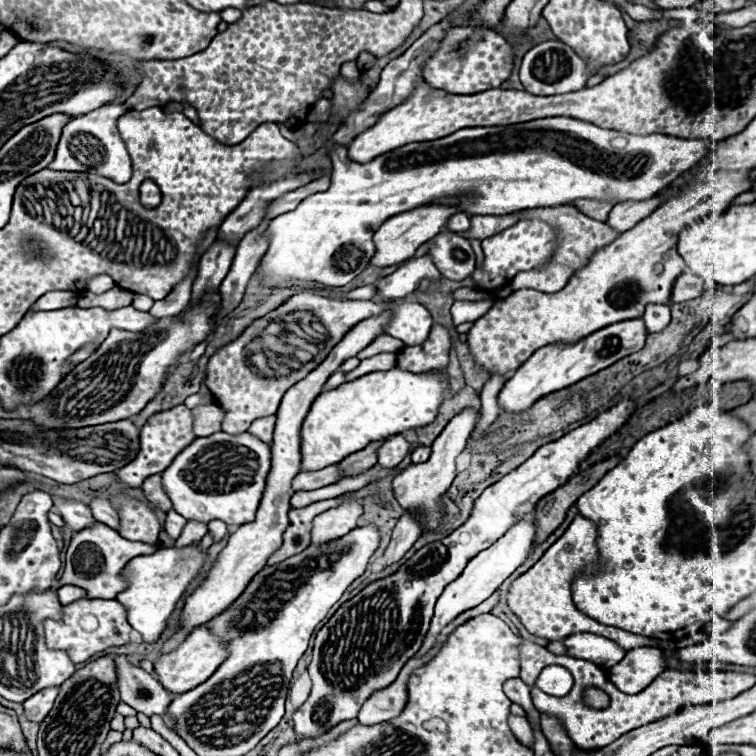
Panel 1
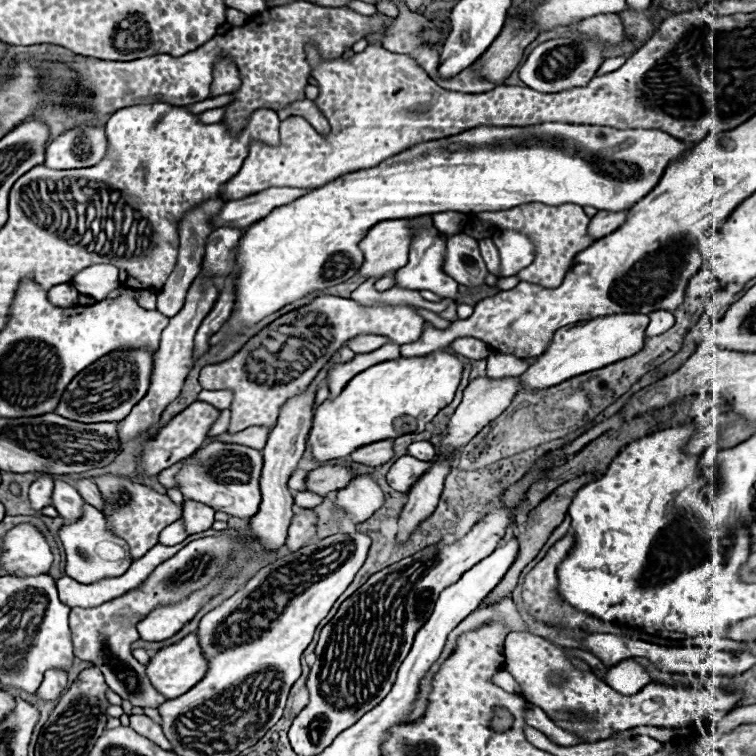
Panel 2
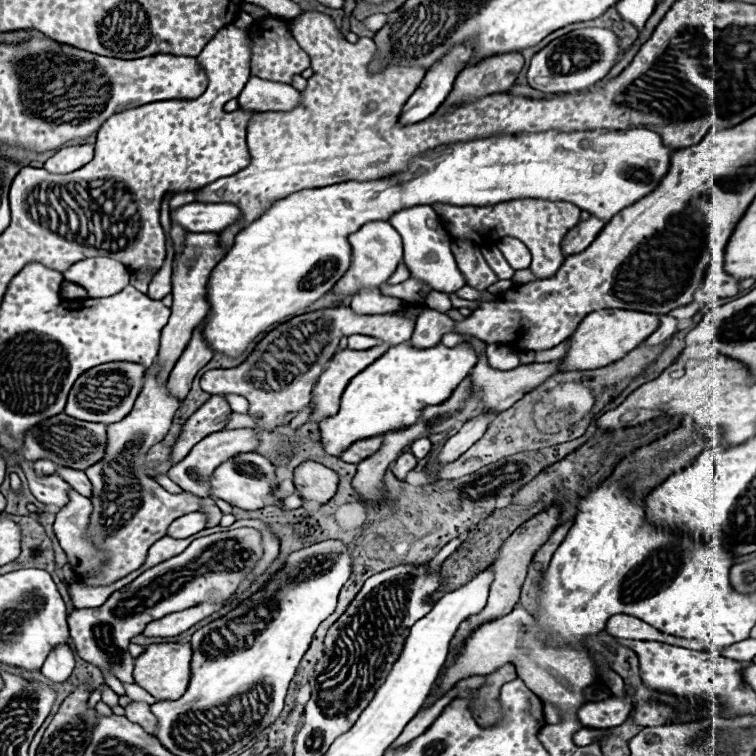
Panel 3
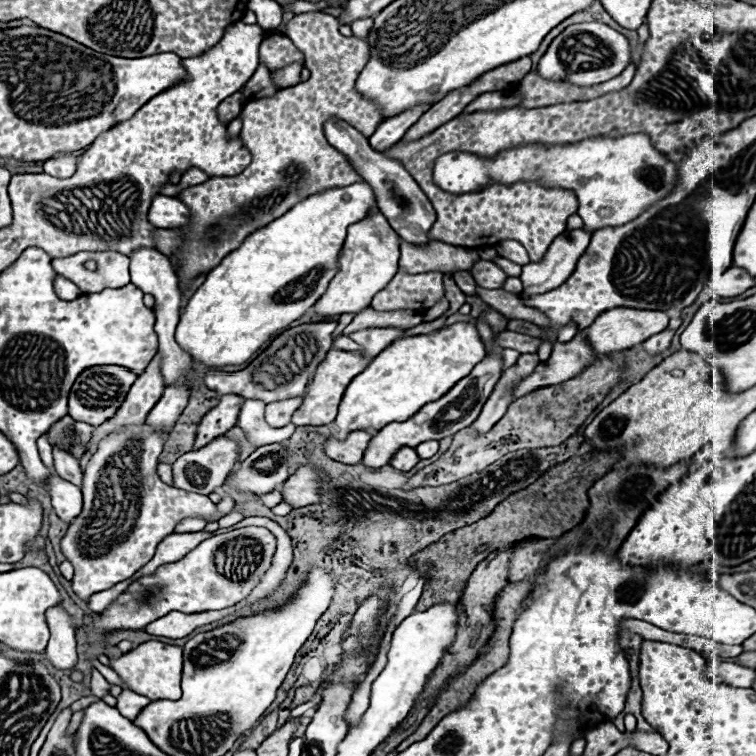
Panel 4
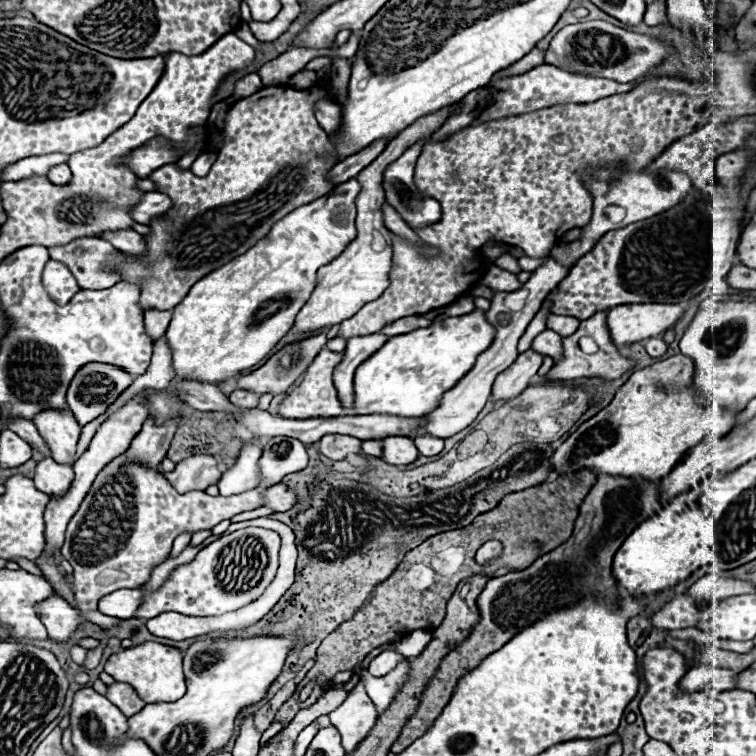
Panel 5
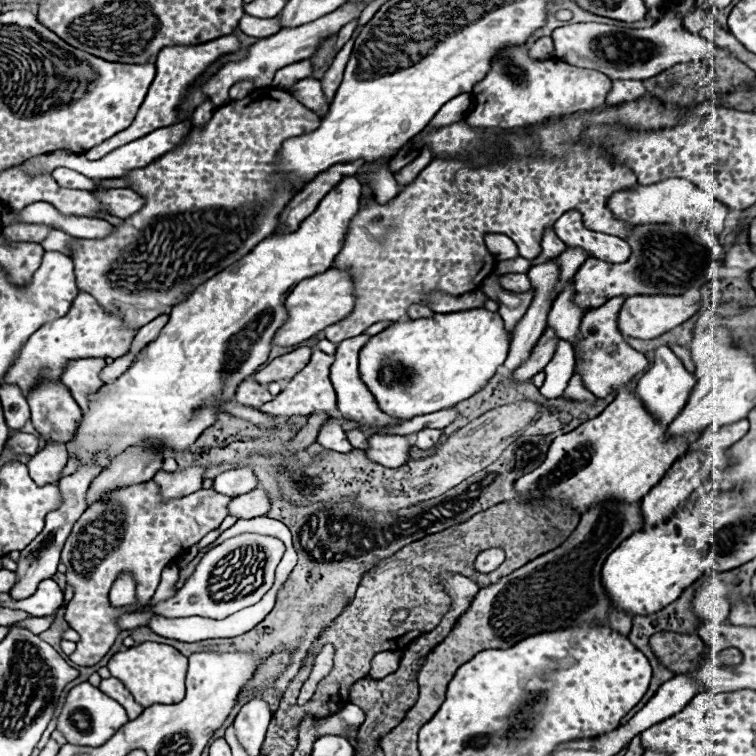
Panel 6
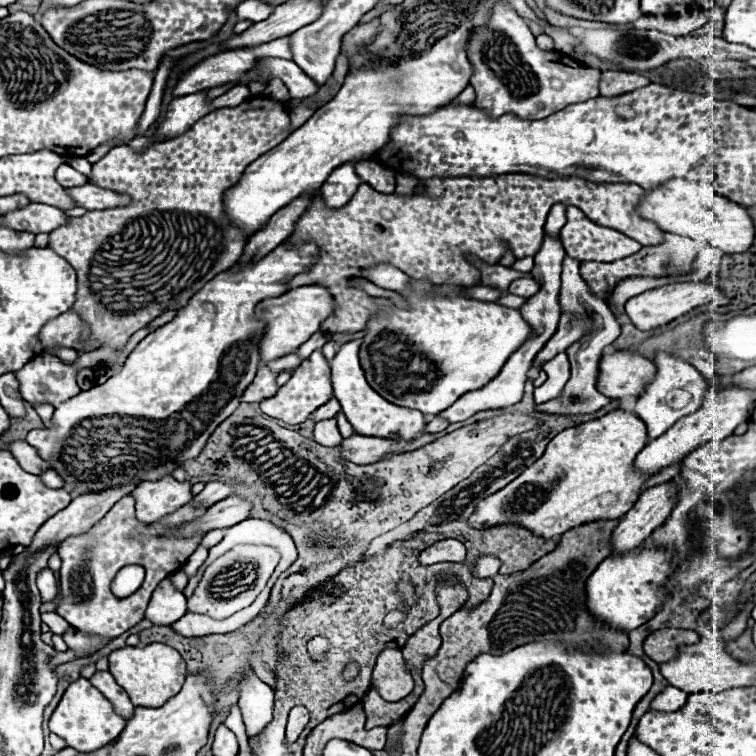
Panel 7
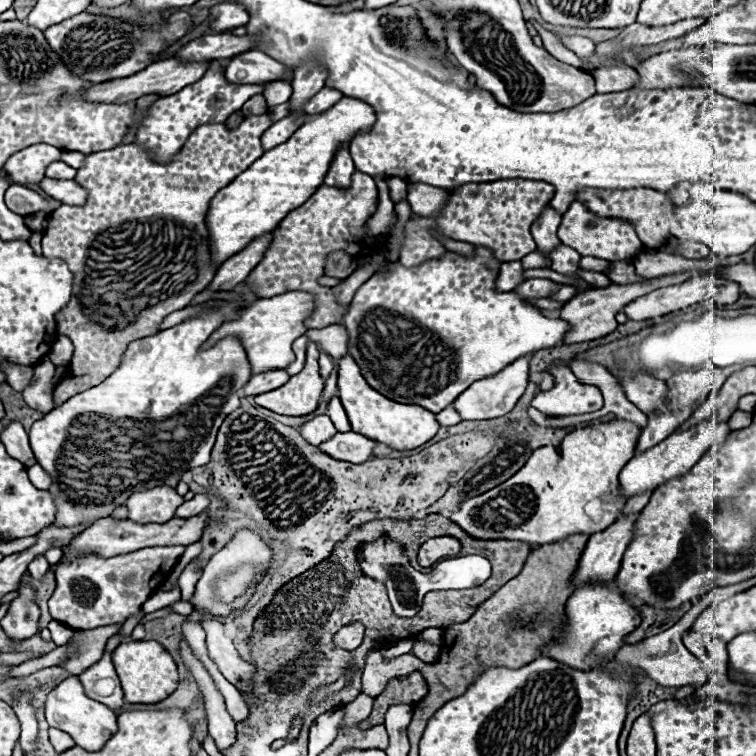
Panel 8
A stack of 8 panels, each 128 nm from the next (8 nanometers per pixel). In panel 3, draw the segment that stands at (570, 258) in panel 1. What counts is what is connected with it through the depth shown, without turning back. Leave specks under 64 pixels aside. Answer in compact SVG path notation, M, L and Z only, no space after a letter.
M534 198L512 200L482 208L456 208L448 204L434 204L434 210L442 218L444 228L450 232L452 238L470 238L474 244L496 244L496 240L500 240L502 236L514 236L522 240L532 252L530 270L538 280L552 278L558 272L560 264L564 262L562 240L580 218L580 208L576 208L570 202L550 202Z

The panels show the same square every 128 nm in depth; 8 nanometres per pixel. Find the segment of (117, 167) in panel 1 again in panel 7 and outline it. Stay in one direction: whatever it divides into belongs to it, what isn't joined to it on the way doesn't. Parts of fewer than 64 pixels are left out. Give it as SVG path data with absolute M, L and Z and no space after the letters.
M68 164L58 166L58 170L56 170L56 180L58 180L64 188L80 186L80 184L86 184L86 182L88 182L88 178L86 178L84 174L80 174L78 170L74 170L74 168L68 166Z

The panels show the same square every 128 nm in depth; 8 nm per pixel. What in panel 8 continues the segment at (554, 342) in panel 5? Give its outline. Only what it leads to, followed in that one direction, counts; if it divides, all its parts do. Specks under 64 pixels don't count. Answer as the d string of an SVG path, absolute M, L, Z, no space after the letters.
M554 360L548 372L554 376L554 386L534 396L534 408L550 416L584 414L602 408L600 390L596 386L580 384L564 360Z

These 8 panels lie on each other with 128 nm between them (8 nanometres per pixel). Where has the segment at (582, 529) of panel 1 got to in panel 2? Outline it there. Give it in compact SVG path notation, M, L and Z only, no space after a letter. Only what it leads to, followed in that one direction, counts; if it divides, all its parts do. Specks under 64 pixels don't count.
M570 530L562 540L558 540L550 550L548 554L544 556L544 560L540 560L524 578L524 584L522 584L522 600L524 600L524 608L528 612L528 616L534 620L534 622L542 622L542 624L548 624L548 626L562 626L562 628L580 628L580 630L586 630L586 632L600 632L600 634L618 634L618 636L624 636L624 638L640 638L640 636L634 636L626 630L622 630L620 626L616 624L610 624L610 622L600 622L596 618L590 618L590 616L584 616L582 612L576 612L568 602L564 602L564 598L560 596L558 592L558 566L560 562L564 560L564 556L568 554L570 546L574 544L574 532Z

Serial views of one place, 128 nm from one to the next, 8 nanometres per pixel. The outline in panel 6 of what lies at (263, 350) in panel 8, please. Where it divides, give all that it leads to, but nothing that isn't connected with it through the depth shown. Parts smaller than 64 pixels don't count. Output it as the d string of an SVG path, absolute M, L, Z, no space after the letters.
M336 266L328 268L322 274L316 274L312 278L302 280L288 296L286 300L286 308L288 308L288 320L286 324L276 332L274 336L274 344L276 346L294 346L300 344L302 340L308 340L312 336L316 336L318 332L322 332L324 328L344 320L344 316L348 316L356 304L356 296L354 296L354 278L348 270L340 270Z

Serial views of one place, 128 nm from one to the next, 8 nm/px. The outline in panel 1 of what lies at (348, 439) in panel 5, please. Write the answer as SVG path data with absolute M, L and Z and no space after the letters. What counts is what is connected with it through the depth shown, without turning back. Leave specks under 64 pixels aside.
M396 434L396 436L388 438L382 444L382 448L378 450L378 464L384 468L394 468L406 458L410 448L412 448L410 442L406 442L406 438L402 434Z

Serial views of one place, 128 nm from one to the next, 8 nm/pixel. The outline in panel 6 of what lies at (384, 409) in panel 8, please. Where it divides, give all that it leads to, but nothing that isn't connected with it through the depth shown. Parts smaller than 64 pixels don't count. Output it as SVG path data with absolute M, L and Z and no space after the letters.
M362 334L362 336L348 338L346 342L338 344L338 350L334 356L336 360L332 364L332 384L334 384L336 394L338 394L338 410L344 418L356 420L358 424L364 424L364 426L390 426L390 424L400 422L400 418L388 416L376 406L372 394L368 392L368 388L364 386L364 382L360 380L360 374L358 374L359 352L368 340L370 340L370 336Z

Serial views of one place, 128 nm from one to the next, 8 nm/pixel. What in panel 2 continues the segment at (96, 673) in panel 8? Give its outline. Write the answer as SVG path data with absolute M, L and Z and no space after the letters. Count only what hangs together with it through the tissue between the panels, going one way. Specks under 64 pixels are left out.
M138 714L130 716L130 726L132 726L136 732L140 732L142 736L146 736L148 740L152 740L156 746L160 746L160 748L172 752L172 746L168 744L168 738L164 736L162 726L156 724L156 722L152 722L148 716L138 716Z

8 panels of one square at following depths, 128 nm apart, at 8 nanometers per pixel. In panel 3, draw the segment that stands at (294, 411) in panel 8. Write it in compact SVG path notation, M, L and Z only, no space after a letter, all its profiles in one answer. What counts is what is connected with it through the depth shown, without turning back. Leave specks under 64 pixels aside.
M380 344L370 350L342 350L336 352L328 362L326 370L320 374L314 386L314 414L312 420L322 420L338 412L338 402L348 386L348 380L362 372L368 364L376 362L392 344Z

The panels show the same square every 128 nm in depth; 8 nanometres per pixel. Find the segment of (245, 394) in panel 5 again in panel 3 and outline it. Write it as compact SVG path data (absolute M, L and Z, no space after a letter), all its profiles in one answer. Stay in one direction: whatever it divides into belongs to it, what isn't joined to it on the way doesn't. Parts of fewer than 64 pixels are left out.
M210 396L208 402L204 402L184 424L182 430L172 446L172 456L170 460L176 464L180 458L184 458L190 448L194 444L198 444L198 440L202 440L204 436L218 432L226 426L228 418L230 418L232 410L228 406L228 402L222 396Z

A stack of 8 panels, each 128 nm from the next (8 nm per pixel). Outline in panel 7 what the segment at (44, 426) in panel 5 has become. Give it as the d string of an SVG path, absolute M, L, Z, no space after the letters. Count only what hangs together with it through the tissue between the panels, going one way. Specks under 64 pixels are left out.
M36 356L36 360L28 362L20 372L16 372L16 378L18 378L18 382L20 382L20 394L22 394L22 398L24 398L26 402L30 402L32 406L36 406L36 404L52 404L52 406L56 408L56 406L60 406L64 400L70 400L72 396L76 396L76 394L80 392L80 388L78 388L78 384L76 384L76 370L82 368L82 366L86 366L86 364L82 364L82 358L80 358L80 364L68 366L68 364L62 364L56 356Z

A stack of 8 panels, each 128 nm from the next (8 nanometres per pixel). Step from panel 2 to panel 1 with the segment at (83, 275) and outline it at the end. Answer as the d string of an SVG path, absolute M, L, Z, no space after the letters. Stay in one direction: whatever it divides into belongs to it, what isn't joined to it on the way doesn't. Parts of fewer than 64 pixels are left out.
M96 276L96 278L92 278L90 282L88 282L88 292L92 292L92 294L104 294L104 292L108 292L108 288L113 288L115 286L115 282L110 276Z

